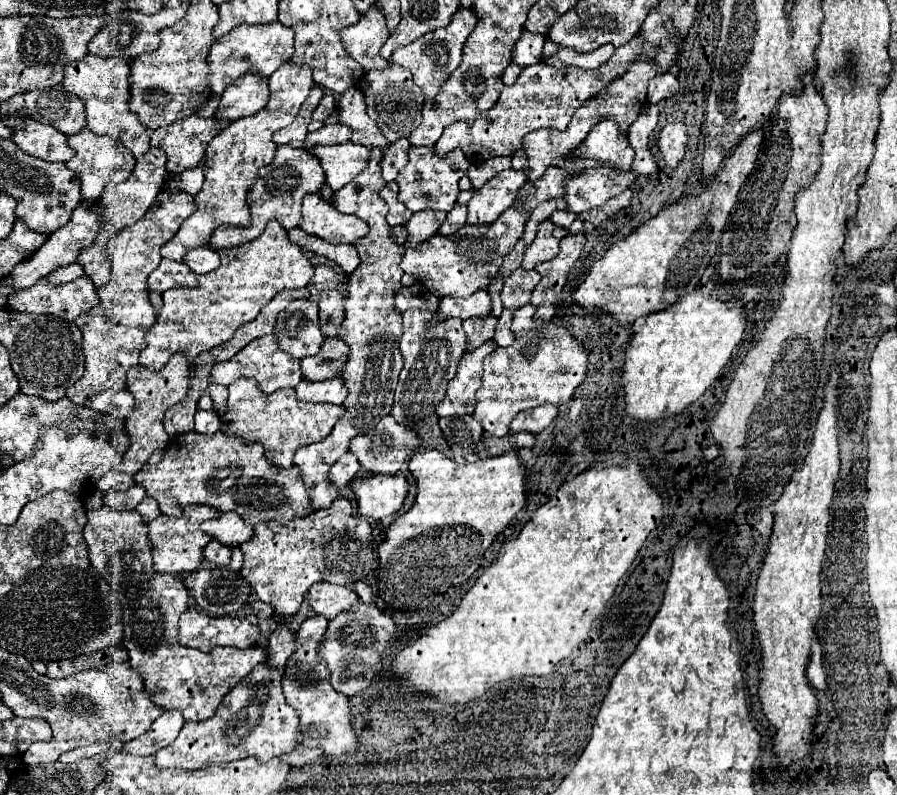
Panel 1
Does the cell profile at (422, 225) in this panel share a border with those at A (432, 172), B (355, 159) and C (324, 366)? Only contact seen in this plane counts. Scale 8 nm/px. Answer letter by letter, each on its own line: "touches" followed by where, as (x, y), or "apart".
A: touches (431, 209)
B: apart
C: apart

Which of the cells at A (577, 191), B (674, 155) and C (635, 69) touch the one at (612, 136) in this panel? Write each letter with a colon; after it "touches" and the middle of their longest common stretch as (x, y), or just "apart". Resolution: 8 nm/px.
A: touches (616, 168)
B: apart
C: touches (587, 135)

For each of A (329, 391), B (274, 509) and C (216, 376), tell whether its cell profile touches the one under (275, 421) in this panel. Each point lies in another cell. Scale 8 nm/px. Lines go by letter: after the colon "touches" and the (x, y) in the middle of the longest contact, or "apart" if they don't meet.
A: touches (314, 402)
B: touches (260, 443)
C: touches (258, 385)

